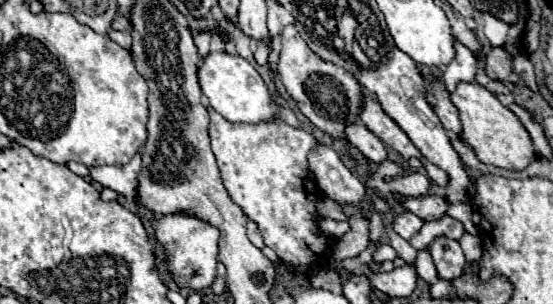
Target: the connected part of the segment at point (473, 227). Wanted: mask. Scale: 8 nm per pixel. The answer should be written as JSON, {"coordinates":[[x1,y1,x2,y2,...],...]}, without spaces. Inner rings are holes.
{"coordinates":[[448,202,448,216,460,220,466,228,468,234,478,236,480,234,480,222,482,222,482,214,478,214,470,204,450,204]]}

